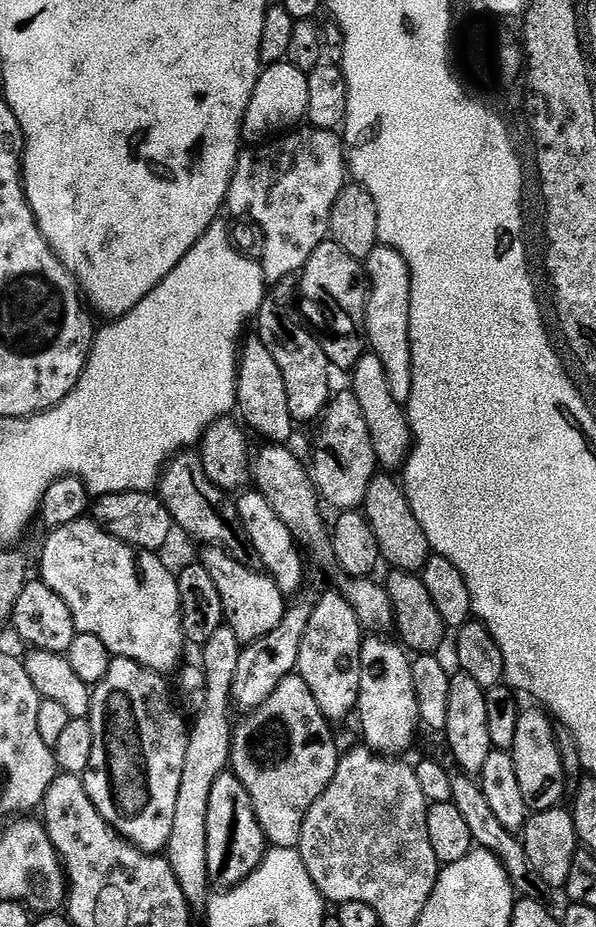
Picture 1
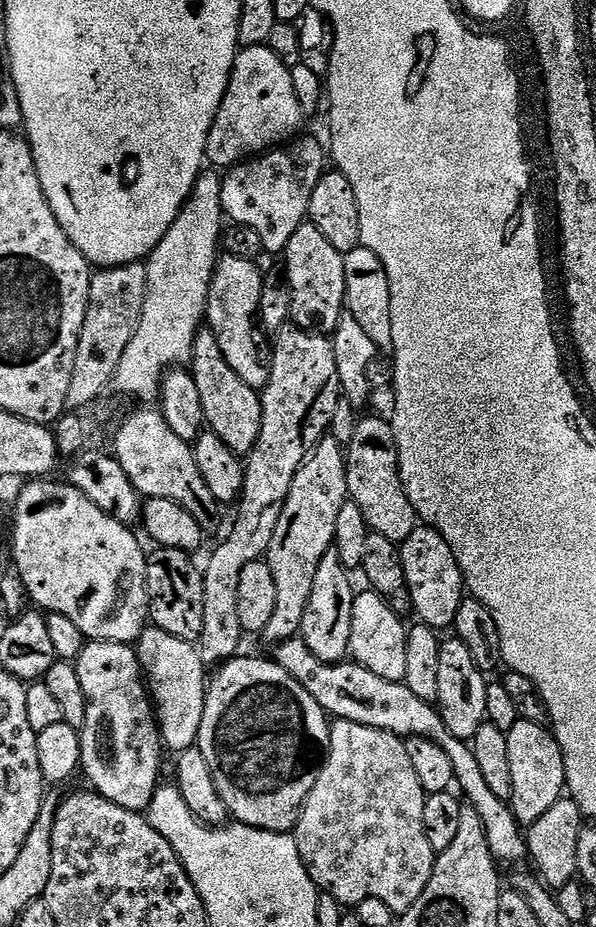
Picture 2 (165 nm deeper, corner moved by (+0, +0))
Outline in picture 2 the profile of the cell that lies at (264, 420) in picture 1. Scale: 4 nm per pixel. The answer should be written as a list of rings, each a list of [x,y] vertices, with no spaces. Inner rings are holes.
[[[240,256],[219,257],[216,271],[212,274],[212,283],[208,286],[208,307],[206,309],[206,324],[211,328],[214,338],[218,338],[218,350],[222,350],[222,358],[230,362],[230,370],[246,382],[246,386],[257,390],[263,390],[268,384],[269,365],[266,363],[266,356],[260,353],[260,344],[256,341],[258,333],[258,316],[260,311],[260,299],[264,289],[265,277],[260,276],[260,272],[248,260],[243,260]]]

